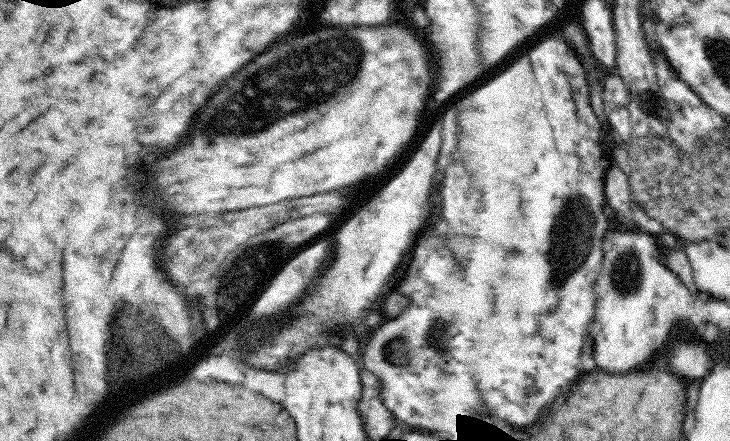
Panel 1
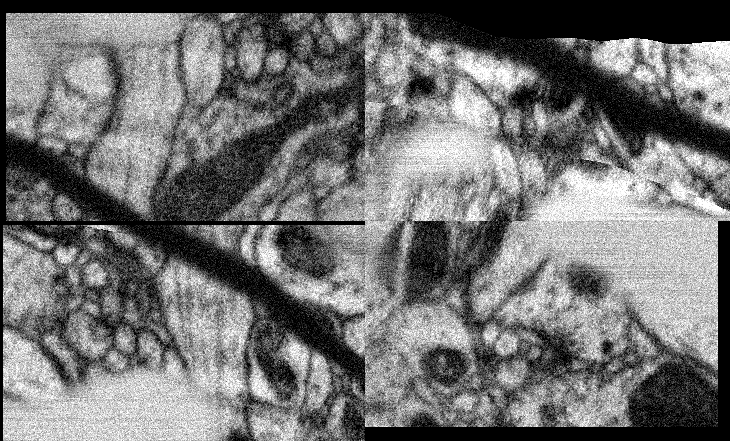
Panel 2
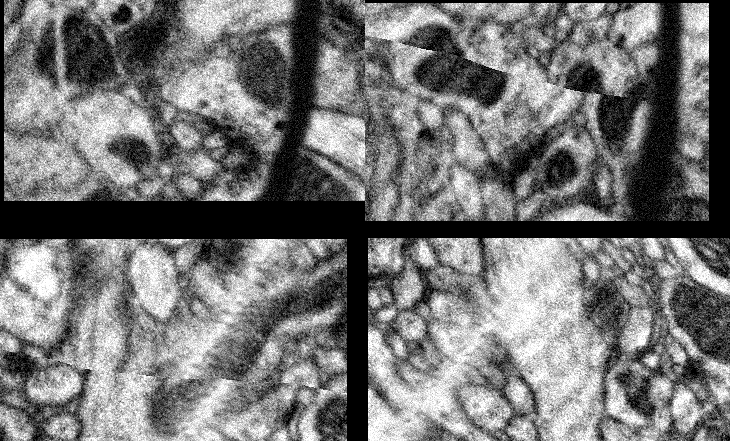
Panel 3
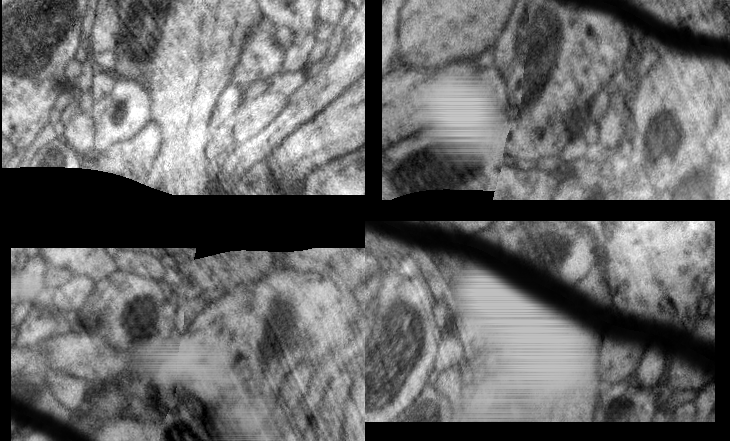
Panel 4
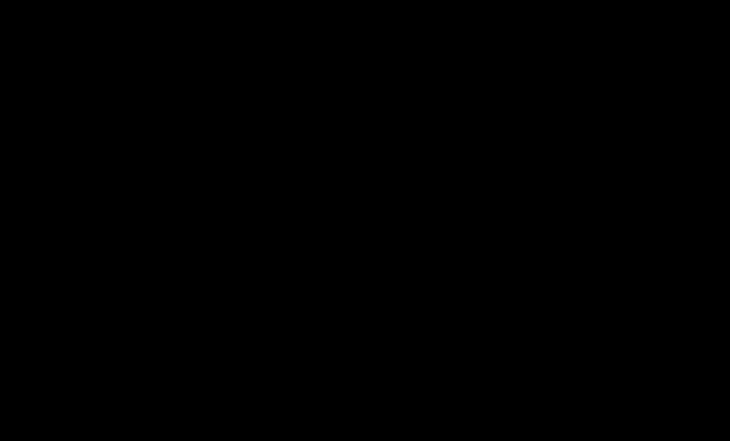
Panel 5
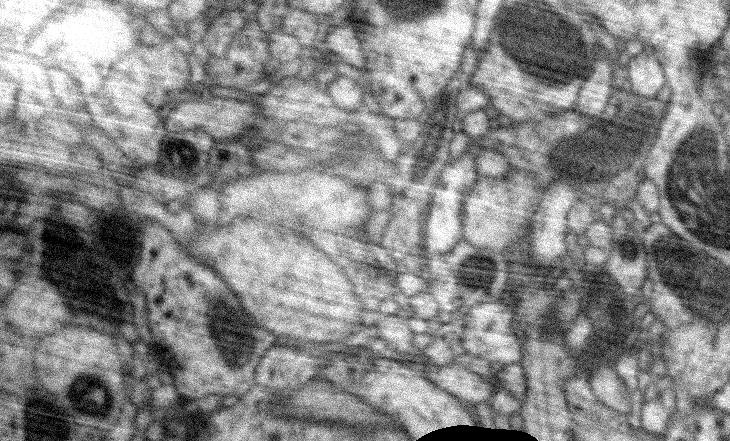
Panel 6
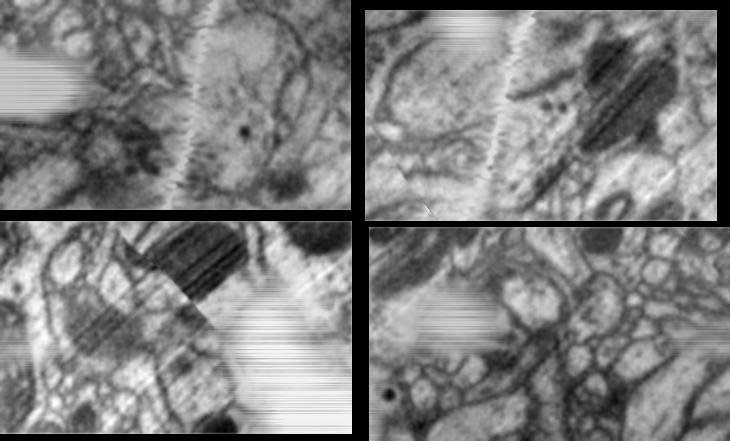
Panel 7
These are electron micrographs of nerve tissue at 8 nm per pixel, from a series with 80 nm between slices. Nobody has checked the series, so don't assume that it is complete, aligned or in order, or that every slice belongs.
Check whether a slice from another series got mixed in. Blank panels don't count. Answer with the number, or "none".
1

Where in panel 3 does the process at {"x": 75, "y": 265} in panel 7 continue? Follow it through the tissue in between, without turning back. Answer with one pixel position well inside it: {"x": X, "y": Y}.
{"x": 207, "y": 282}

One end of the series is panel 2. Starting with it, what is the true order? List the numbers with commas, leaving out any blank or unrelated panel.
2, 3, 4, 6, 7

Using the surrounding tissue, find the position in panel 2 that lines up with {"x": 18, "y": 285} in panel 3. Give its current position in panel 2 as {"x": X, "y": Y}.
{"x": 75, "y": 95}

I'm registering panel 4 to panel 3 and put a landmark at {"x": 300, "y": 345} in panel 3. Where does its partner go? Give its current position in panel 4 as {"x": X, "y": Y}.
{"x": 400, "y": 267}

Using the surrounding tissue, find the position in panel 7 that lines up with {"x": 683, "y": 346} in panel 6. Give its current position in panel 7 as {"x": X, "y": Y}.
{"x": 403, "y": 327}

